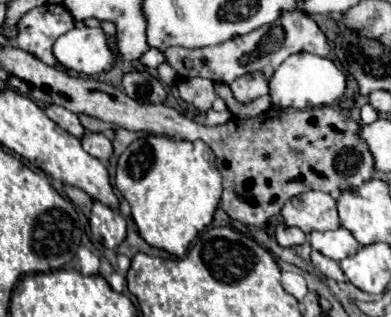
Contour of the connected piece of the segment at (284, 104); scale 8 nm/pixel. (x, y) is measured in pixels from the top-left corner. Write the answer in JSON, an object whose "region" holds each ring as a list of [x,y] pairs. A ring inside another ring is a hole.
{"region":[[[296,53],[290,55],[270,79],[270,97],[276,107],[282,109],[312,109],[334,105],[346,97],[348,77],[342,69],[338,69],[328,57],[320,57],[314,53]]]}

